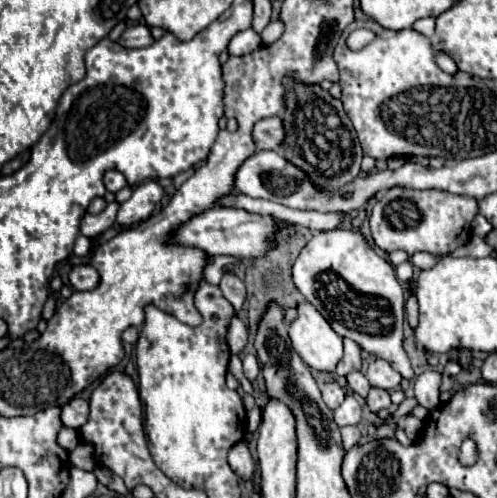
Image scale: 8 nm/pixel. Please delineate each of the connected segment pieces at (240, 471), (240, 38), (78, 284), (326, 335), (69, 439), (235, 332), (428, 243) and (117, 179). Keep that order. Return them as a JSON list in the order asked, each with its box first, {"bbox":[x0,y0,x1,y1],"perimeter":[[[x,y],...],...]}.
[{"bbox":[228,441,254,479],"perimeter":[[[238,441],[228,455],[228,463],[232,467],[232,471],[240,477],[240,479],[250,479],[254,475],[254,459],[252,453],[248,449],[248,445],[244,441]]]},{"bbox":[228,27,260,55],"perimeter":[[[252,27],[244,29],[240,33],[236,33],[228,45],[228,53],[230,55],[246,55],[252,53],[258,45],[260,45],[260,33],[256,33]]]},{"bbox":[70,265,100,291],"perimeter":[[[80,265],[70,271],[70,283],[80,291],[94,289],[98,285],[98,281],[100,281],[100,275],[92,265]]]},{"bbox":[288,301,342,373],"perimeter":[[[308,301],[296,307],[298,315],[288,325],[292,347],[306,365],[316,371],[330,373],[342,357],[342,337],[334,333],[330,323]]]},{"bbox":[57,427,79,452],"perimeter":[[[62,427],[60,429],[57,439],[60,441],[62,448],[68,452],[74,450],[76,445],[79,443],[79,437],[76,435],[76,429],[68,429],[68,427]]]},{"bbox":[227,317,248,355],"perimeter":[[[232,317],[228,325],[227,343],[231,354],[238,355],[248,343],[248,329],[238,317]]]},{"bbox":[370,189,478,255],"perimeter":[[[388,189],[370,213],[370,233],[374,243],[386,253],[404,249],[408,255],[414,255],[416,251],[448,255],[468,241],[470,219],[476,213],[478,201],[474,197],[454,195],[440,189]]]},{"bbox":[104,171,126,193],"perimeter":[[[106,171],[104,173],[104,185],[106,185],[106,189],[110,193],[116,193],[126,185],[126,179],[124,179],[124,175],[120,171]]]}]

